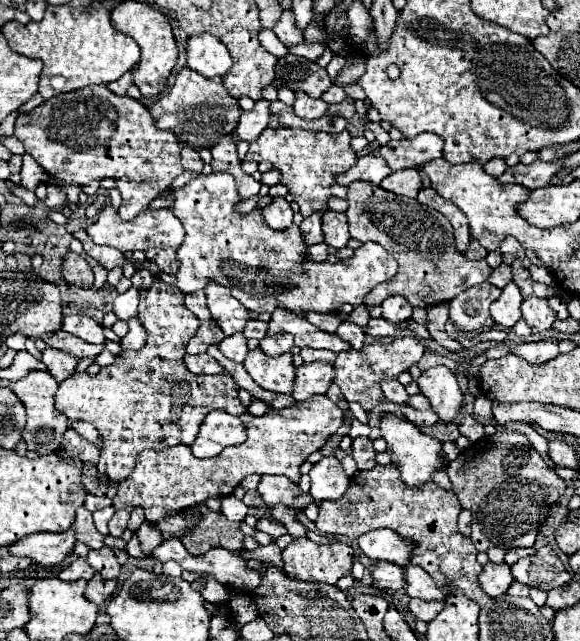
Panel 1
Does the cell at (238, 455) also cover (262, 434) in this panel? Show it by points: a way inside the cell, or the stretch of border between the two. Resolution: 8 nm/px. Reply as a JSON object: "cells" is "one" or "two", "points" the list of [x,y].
{"cells":"one","points":[[259,445]]}

